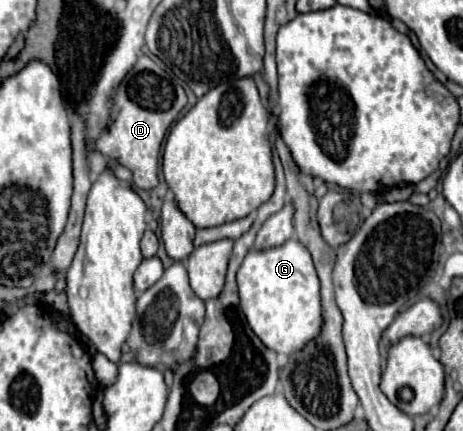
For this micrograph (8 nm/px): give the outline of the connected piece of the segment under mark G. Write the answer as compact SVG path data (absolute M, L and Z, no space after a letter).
M287 241L281 247L255 251L251 249L237 271L237 285L241 297L241 309L247 317L253 333L263 341L263 345L275 353L293 355L301 351L309 341L313 341L323 329L323 307L319 297L319 277L311 261L311 253L299 241Z

